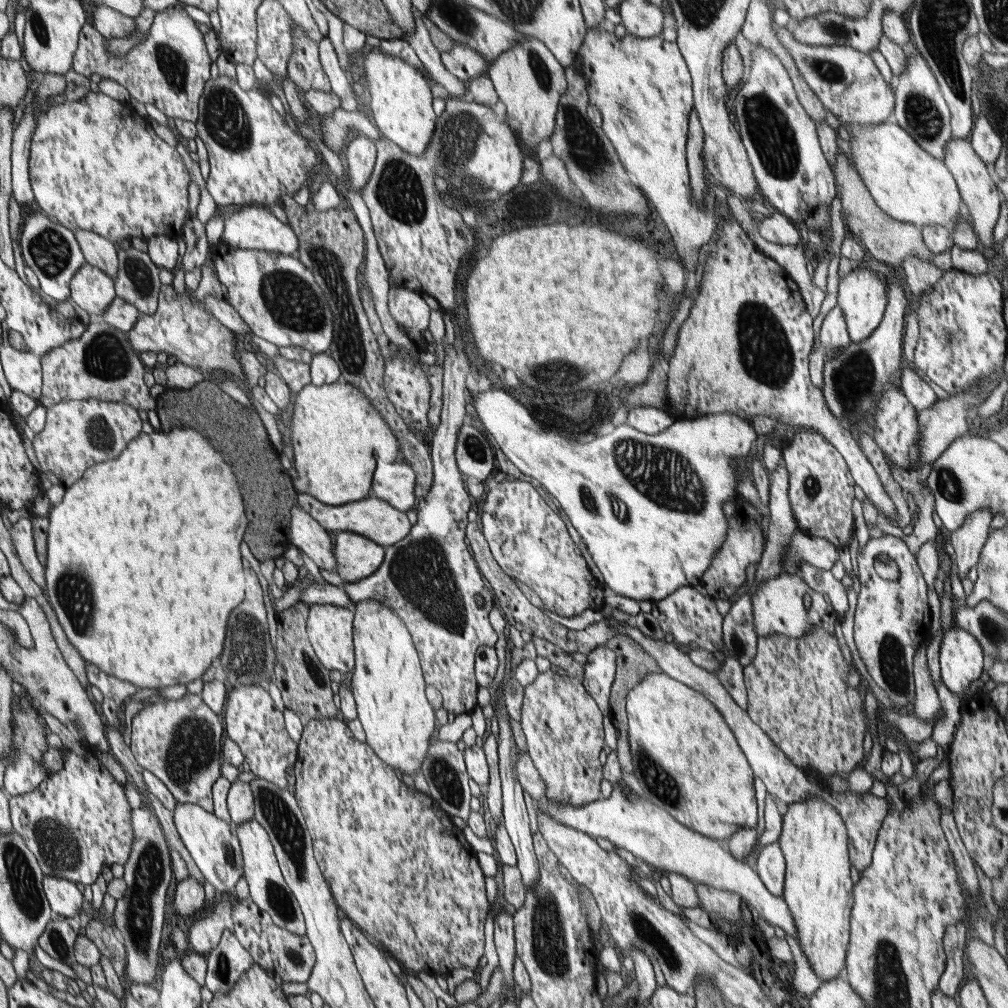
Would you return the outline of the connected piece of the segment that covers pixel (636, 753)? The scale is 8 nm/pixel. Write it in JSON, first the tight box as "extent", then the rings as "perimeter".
{"extent":[627,674,757,844],"perimeter":[[[647,674],[627,694],[627,740],[633,762],[633,776],[643,788],[645,800],[669,814],[675,822],[723,844],[737,830],[753,830],[757,824],[757,800],[755,778],[739,744],[733,738],[731,728],[719,714],[719,710],[699,692],[669,678],[667,674]]]}

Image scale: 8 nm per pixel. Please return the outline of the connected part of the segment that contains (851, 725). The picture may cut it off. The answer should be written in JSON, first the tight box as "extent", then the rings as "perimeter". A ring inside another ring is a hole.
{"extent":[743,628,865,778],"perimeter":[[[813,628],[807,636],[803,638],[789,638],[789,636],[783,636],[783,634],[769,634],[769,636],[757,636],[757,650],[755,650],[755,656],[753,656],[753,662],[743,666],[743,684],[745,684],[745,690],[747,690],[747,714],[749,718],[767,734],[767,738],[777,744],[779,752],[785,754],[785,758],[789,762],[793,762],[793,766],[797,768],[815,768],[821,776],[825,778],[831,778],[831,776],[845,776],[845,774],[851,774],[851,770],[855,770],[857,766],[863,764],[863,734],[865,734],[865,718],[863,718],[863,712],[861,712],[861,698],[857,696],[857,688],[847,688],[843,684],[845,676],[849,674],[849,670],[845,668],[845,662],[839,654],[839,648],[837,648],[837,640],[835,636],[827,634],[823,628]]]}

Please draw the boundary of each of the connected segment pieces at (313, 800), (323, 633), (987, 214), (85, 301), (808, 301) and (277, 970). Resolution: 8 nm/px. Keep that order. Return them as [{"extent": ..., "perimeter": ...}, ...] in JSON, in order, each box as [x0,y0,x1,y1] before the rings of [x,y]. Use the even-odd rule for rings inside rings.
[{"extent":[293,718,491,976],"perimeter":[[[313,718],[303,726],[301,740],[297,750],[297,762],[293,766],[295,774],[295,798],[299,798],[299,806],[303,806],[303,814],[307,814],[307,830],[311,830],[311,838],[315,838],[315,854],[319,854],[319,866],[323,866],[323,874],[327,874],[327,882],[331,882],[331,894],[335,896],[335,902],[343,910],[343,916],[355,922],[361,930],[367,930],[369,938],[375,938],[385,950],[393,956],[395,964],[403,964],[413,974],[417,972],[431,972],[431,974],[443,974],[447,976],[455,968],[479,968],[479,958],[485,952],[485,920],[489,918],[491,904],[485,898],[485,878],[483,870],[477,860],[477,852],[471,848],[471,844],[465,840],[463,830],[451,822],[453,818],[435,804],[431,796],[425,796],[417,792],[415,788],[407,788],[403,780],[395,776],[395,772],[375,756],[375,750],[369,748],[369,744],[361,744],[353,738],[351,730],[347,728],[343,718]]]},{"extent":[305,604,355,676],"perimeter":[[[313,604],[309,606],[309,614],[305,620],[305,632],[307,640],[311,642],[313,652],[317,654],[323,668],[329,672],[339,670],[341,674],[349,676],[349,672],[355,668],[355,644],[353,644],[353,610],[333,604]]]},{"extent":[943,138,1001,250],"perimeter":[[[969,138],[965,140],[949,140],[947,146],[945,146],[945,158],[943,158],[943,164],[949,168],[955,184],[957,184],[957,190],[959,190],[959,196],[963,200],[963,210],[965,214],[971,216],[969,224],[979,240],[981,246],[985,246],[987,250],[993,248],[993,226],[995,226],[995,220],[997,220],[997,212],[999,212],[999,202],[1001,198],[997,196],[997,190],[995,190],[995,182],[991,182],[989,174],[987,174],[987,164],[981,162],[981,158],[977,158],[977,154],[973,152],[973,146],[969,142]]]},{"extent":[69,262,113,314],"perimeter":[[[85,262],[69,278],[69,298],[87,314],[103,314],[113,302],[113,288],[111,276]]]},{"extent":[727,192,827,318],"perimeter":[[[727,192],[727,206],[731,210],[731,214],[735,216],[737,224],[745,230],[745,234],[753,240],[753,244],[763,252],[767,254],[767,258],[771,258],[775,264],[779,264],[779,268],[795,282],[795,286],[799,288],[799,294],[801,294],[801,300],[803,304],[807,306],[807,312],[815,318],[817,312],[819,312],[819,306],[823,302],[823,298],[827,294],[823,294],[821,290],[815,288],[813,284],[813,278],[807,276],[805,272],[805,258],[803,258],[803,248],[799,246],[781,246],[781,244],[773,244],[765,238],[759,236],[759,232],[753,228],[753,220],[749,218],[749,210],[745,204],[739,202],[741,198]]]},{"extent":[231,898,315,984],"perimeter":[[[251,898],[237,900],[233,904],[231,922],[233,922],[231,932],[241,942],[241,946],[251,954],[253,962],[265,970],[271,970],[277,976],[277,980],[281,980],[281,984],[309,980],[307,976],[311,976],[311,970],[315,966],[315,950],[311,942],[307,942],[307,936],[297,936],[285,928],[275,926],[275,922],[271,922],[271,916],[259,910]]]}]

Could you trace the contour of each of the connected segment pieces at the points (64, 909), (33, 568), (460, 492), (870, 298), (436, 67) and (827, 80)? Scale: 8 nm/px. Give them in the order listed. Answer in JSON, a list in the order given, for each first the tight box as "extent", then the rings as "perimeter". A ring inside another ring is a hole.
[{"extent":[43,878,81,918],"perimeter":[[[43,878],[43,894],[47,896],[47,902],[53,910],[53,916],[57,918],[77,918],[77,912],[81,904],[81,892],[75,892],[71,882],[65,882],[61,878]]]},{"extent":[9,518,45,588],"perimeter":[[[19,518],[15,524],[9,526],[9,540],[11,546],[17,552],[17,558],[21,560],[23,568],[27,570],[27,574],[31,576],[31,580],[35,584],[39,584],[39,588],[45,586],[45,566],[37,560],[37,552],[33,548],[33,532],[31,532],[31,518]]]},{"extent":[337,344,497,714],"perimeter":[[[449,344],[445,346],[445,360],[443,360],[443,392],[441,392],[441,410],[439,410],[439,426],[433,428],[429,440],[431,446],[431,462],[433,462],[433,484],[431,490],[423,496],[417,498],[413,510],[417,514],[415,524],[409,528],[409,534],[399,540],[397,544],[391,544],[385,548],[385,558],[381,562],[381,566],[375,570],[375,574],[361,578],[359,582],[345,582],[343,586],[337,586],[341,590],[345,590],[347,598],[351,602],[359,602],[365,598],[375,598],[385,602],[405,624],[407,630],[411,632],[411,638],[415,640],[415,650],[419,650],[419,658],[423,662],[423,678],[427,680],[427,684],[435,686],[443,698],[443,708],[447,712],[453,714],[469,714],[473,710],[473,706],[477,706],[475,702],[475,690],[477,690],[477,680],[475,680],[475,652],[479,646],[489,646],[493,648],[497,634],[495,630],[489,626],[487,622],[487,612],[493,606],[491,594],[483,584],[483,576],[477,570],[477,564],[467,548],[467,544],[463,542],[463,530],[467,518],[465,512],[469,508],[473,508],[471,504],[471,494],[465,492],[463,482],[461,480],[461,470],[457,468],[457,460],[455,460],[455,448],[459,442],[459,428],[465,422],[465,416],[469,414],[469,404],[465,398],[465,374],[467,374],[467,358],[463,354],[463,346],[461,344]],[[473,594],[483,596],[483,606],[475,606],[473,602]]]},{"extent":[835,268,885,344],"perimeter":[[[855,268],[849,274],[843,274],[837,282],[837,296],[835,296],[835,306],[839,306],[841,314],[843,314],[843,324],[845,324],[845,332],[847,338],[855,344],[861,344],[863,340],[869,338],[871,332],[875,332],[875,328],[879,326],[881,318],[883,318],[883,310],[885,310],[885,282],[883,276],[871,272],[871,270],[863,270],[863,268]]]},{"extent":[409,10,465,98],"perimeter":[[[413,10],[413,16],[415,16],[415,34],[409,36],[409,44],[415,50],[419,62],[429,72],[433,84],[443,86],[449,92],[449,96],[461,98],[465,94],[463,80],[459,80],[457,76],[453,76],[449,70],[443,68],[443,64],[441,64],[441,52],[431,44],[427,28],[421,22],[421,12]]]},{"extent":[775,28,895,126],"perimeter":[[[775,28],[777,38],[789,50],[795,68],[803,74],[807,86],[843,126],[881,124],[895,110],[895,90],[871,62],[869,54],[851,46],[807,46],[797,42],[787,28]]]}]

